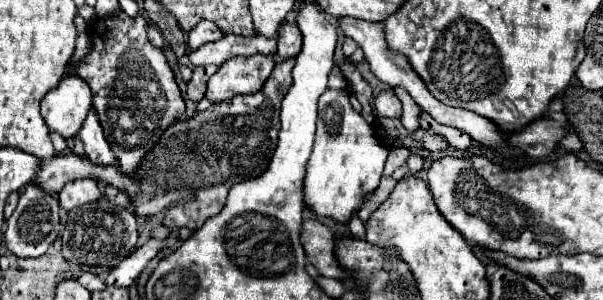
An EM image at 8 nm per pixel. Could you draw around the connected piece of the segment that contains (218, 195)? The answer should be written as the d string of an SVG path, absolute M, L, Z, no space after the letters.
M294 58L278 62L260 92L248 96L234 96L232 100L226 102L216 102L208 110L192 116L190 120L174 122L142 162L142 168L136 172L136 180L124 176L124 172L118 166L102 170L96 164L90 164L90 160L86 158L64 154L54 156L50 160L40 160L40 170L34 182L44 192L54 194L60 192L66 182L76 178L102 180L106 184L124 190L132 198L132 204L136 206L136 216L142 218L162 212L162 198L192 196L168 208L168 218L164 218L164 226L172 230L182 226L198 230L208 218L220 214L220 210L226 204L228 190L234 184L246 178L256 178L262 172L266 172L278 144L278 132L280 132L278 108L282 96L290 88L292 68Z

